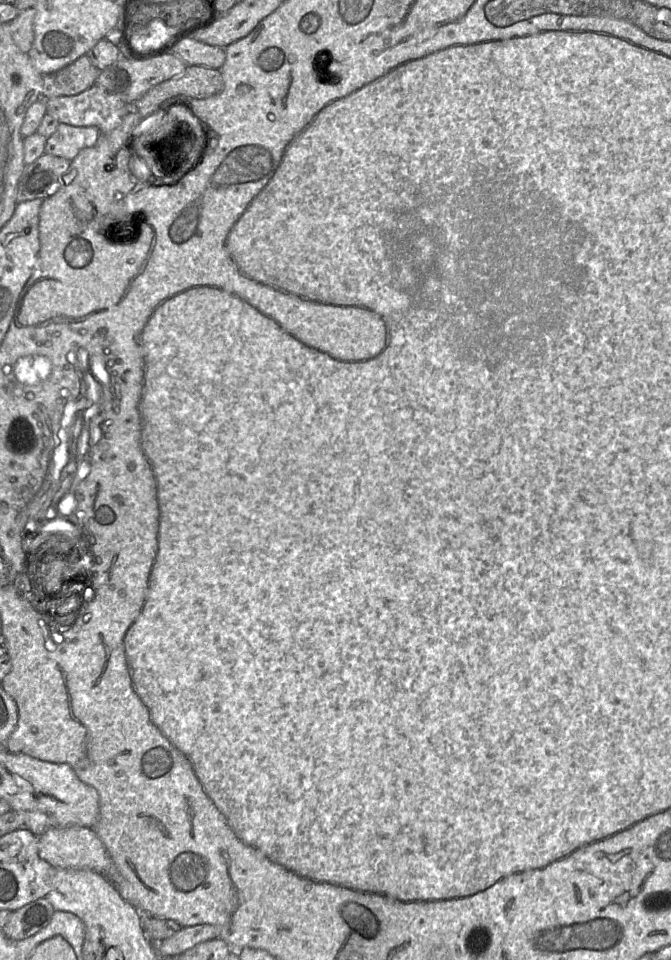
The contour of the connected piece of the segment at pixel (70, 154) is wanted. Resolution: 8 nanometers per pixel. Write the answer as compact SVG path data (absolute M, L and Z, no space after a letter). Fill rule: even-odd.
M59 123L56 131L46 140L45 154L72 161L78 153L96 144L100 131L94 126L77 127Z

